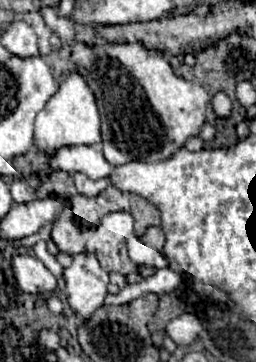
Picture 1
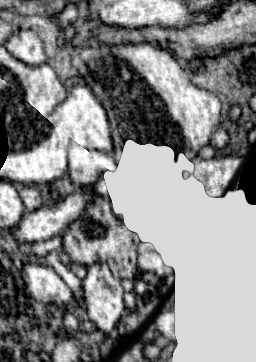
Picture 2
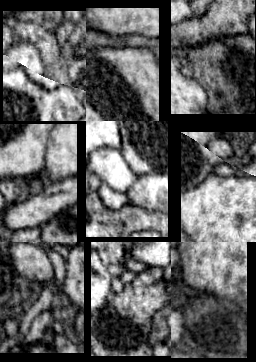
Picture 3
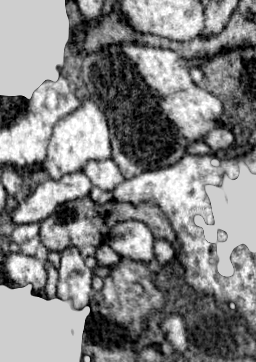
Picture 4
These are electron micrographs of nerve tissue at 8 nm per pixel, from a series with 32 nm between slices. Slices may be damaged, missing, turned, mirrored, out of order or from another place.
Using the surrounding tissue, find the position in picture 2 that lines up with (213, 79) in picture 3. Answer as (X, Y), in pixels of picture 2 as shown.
(227, 88)

